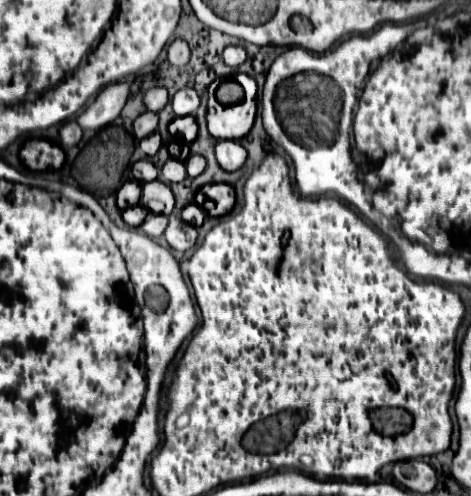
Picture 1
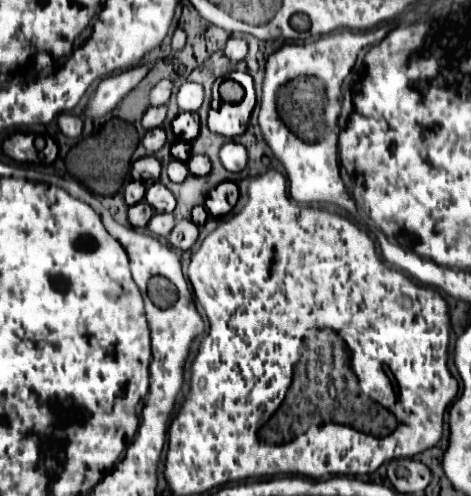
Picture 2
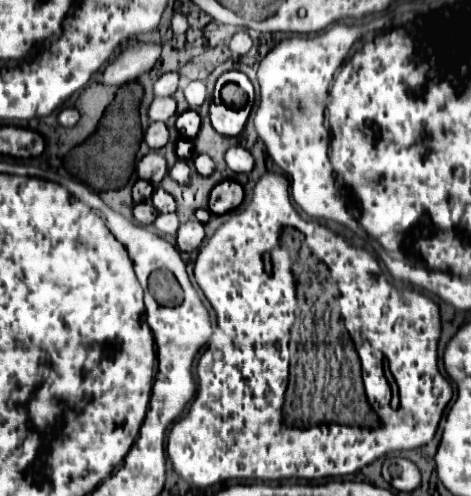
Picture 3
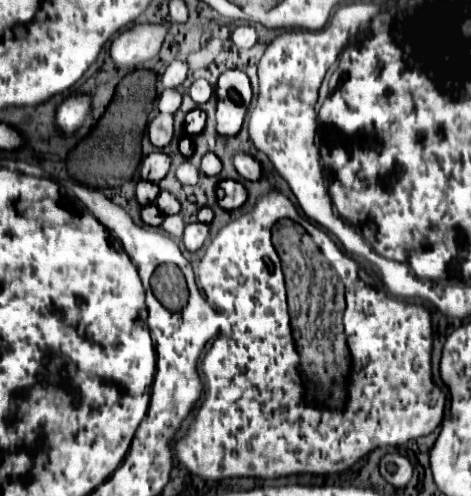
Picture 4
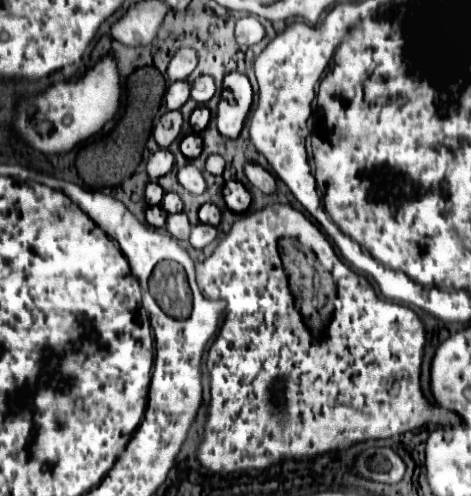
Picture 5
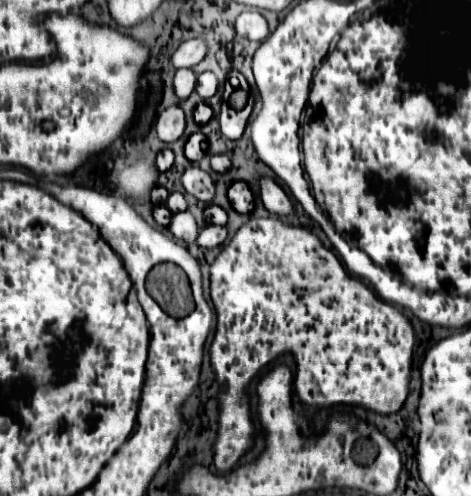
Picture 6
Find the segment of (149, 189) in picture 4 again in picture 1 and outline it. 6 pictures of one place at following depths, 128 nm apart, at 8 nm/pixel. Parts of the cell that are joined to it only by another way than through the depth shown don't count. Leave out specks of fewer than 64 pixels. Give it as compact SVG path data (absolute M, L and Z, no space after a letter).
M124 182L124 186L118 190L118 208L126 210L130 206L136 206L140 202L140 194L142 194L142 186L132 182Z

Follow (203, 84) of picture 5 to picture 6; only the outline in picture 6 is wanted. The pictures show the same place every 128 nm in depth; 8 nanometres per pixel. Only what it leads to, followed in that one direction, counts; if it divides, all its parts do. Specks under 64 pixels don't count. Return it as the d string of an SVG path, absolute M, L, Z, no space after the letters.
M202 72L202 74L198 76L198 82L196 82L196 92L198 92L204 100L208 100L210 96L216 94L216 86L218 86L216 76L214 76L212 72Z

